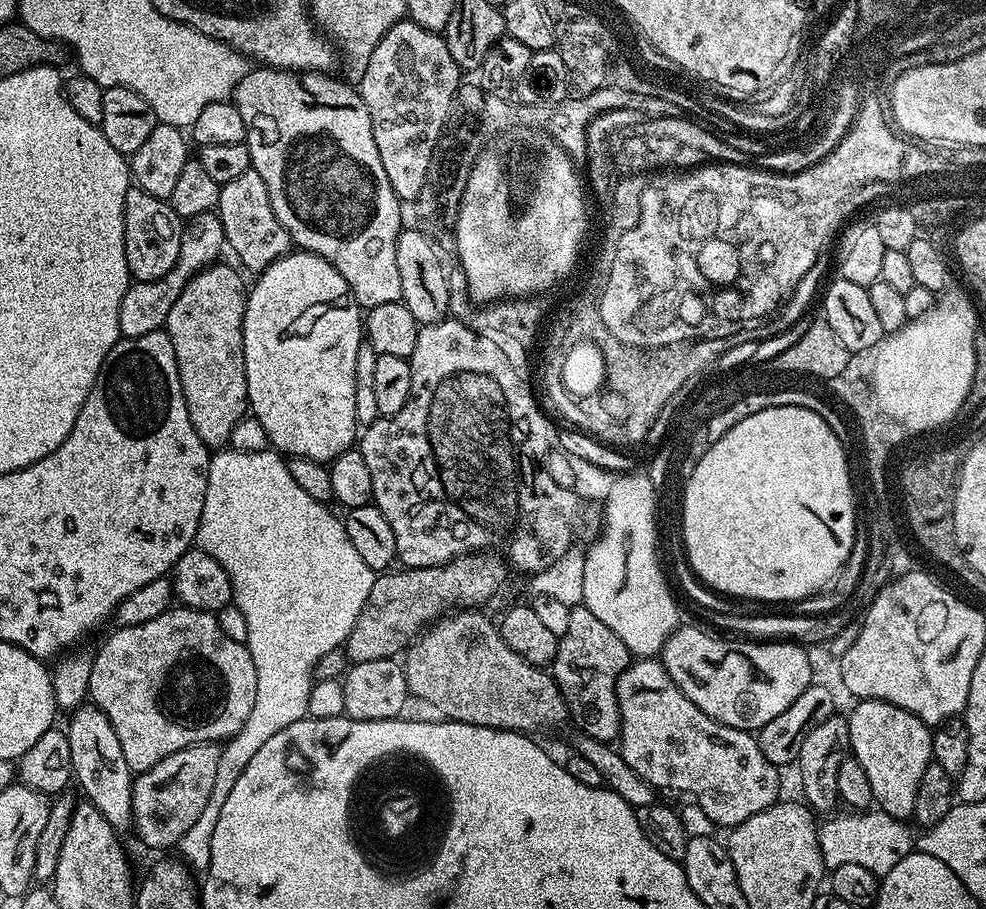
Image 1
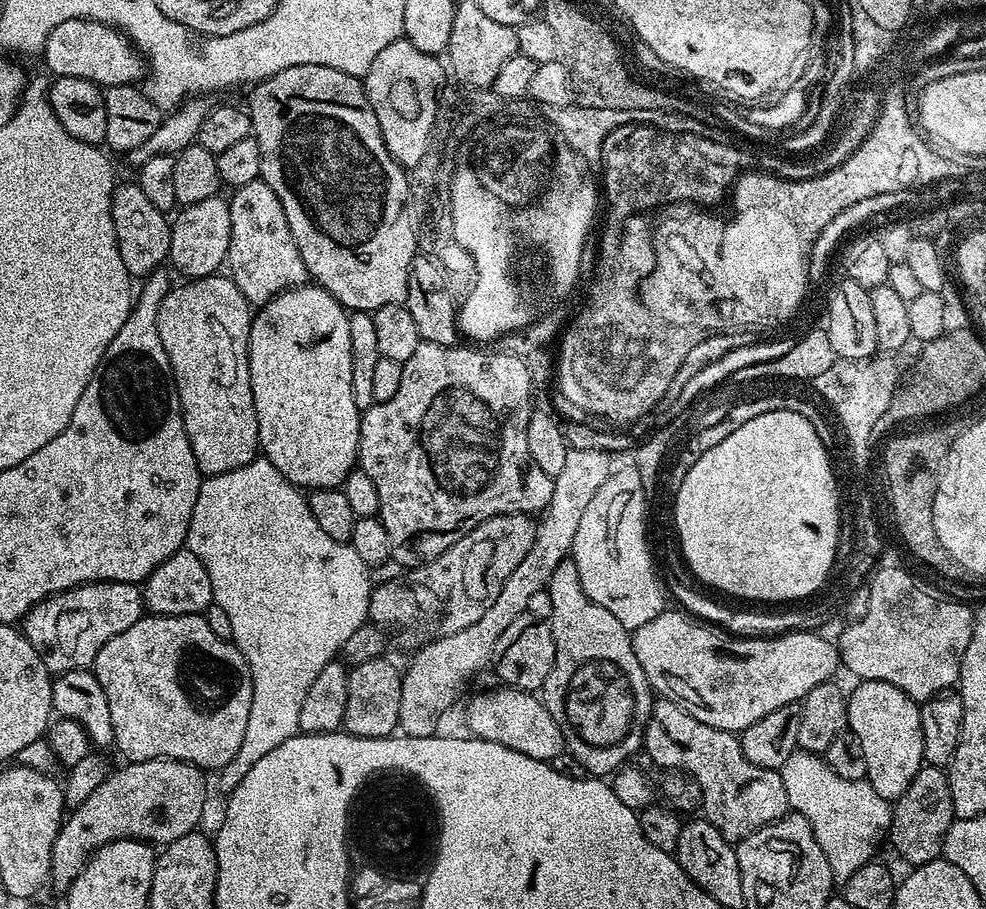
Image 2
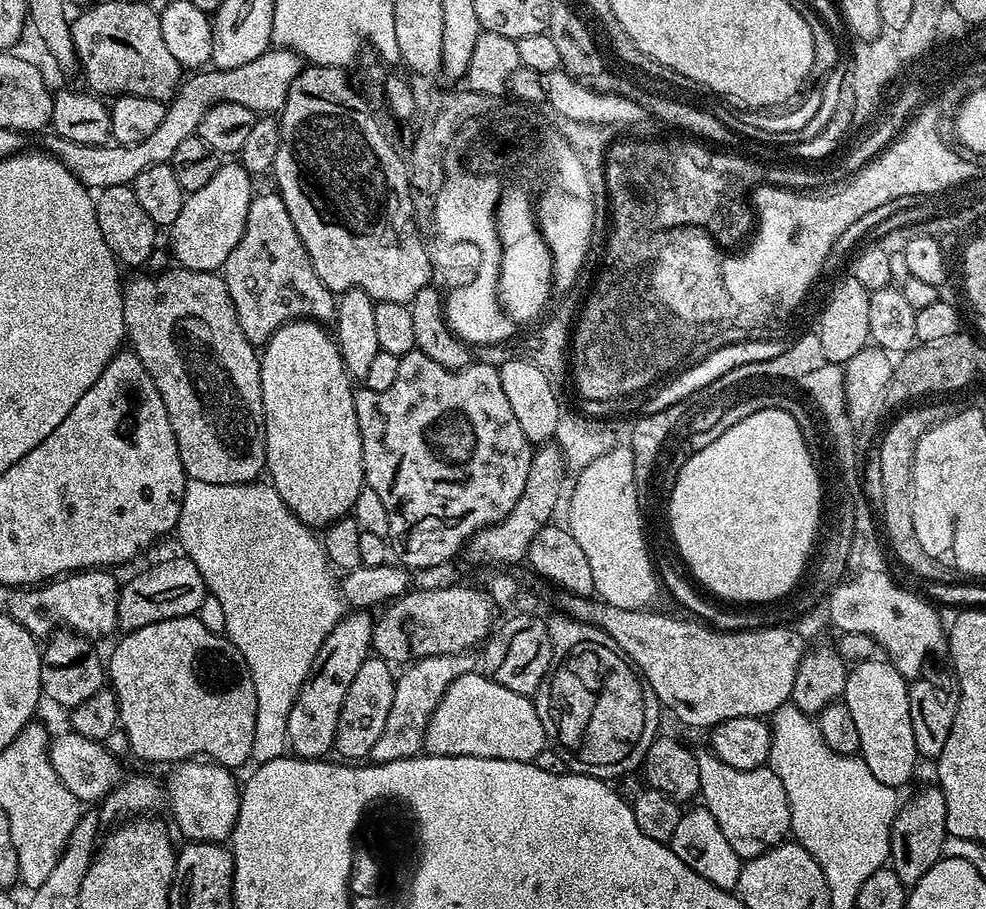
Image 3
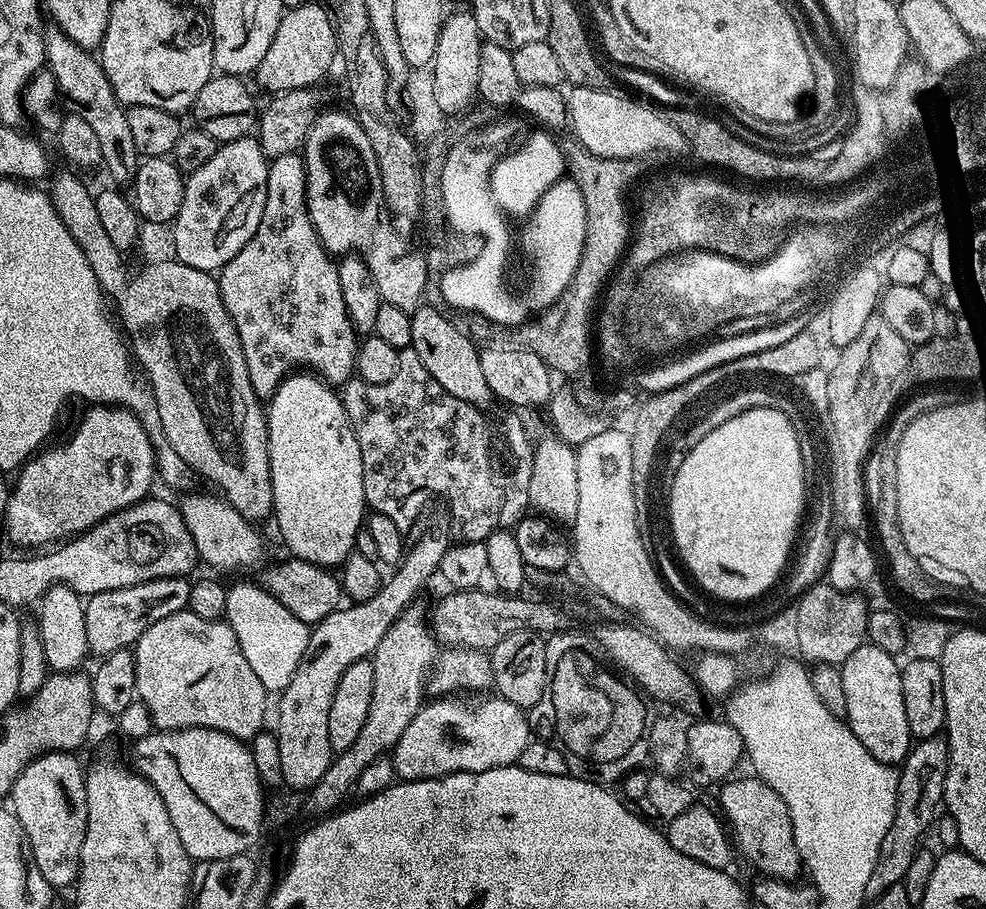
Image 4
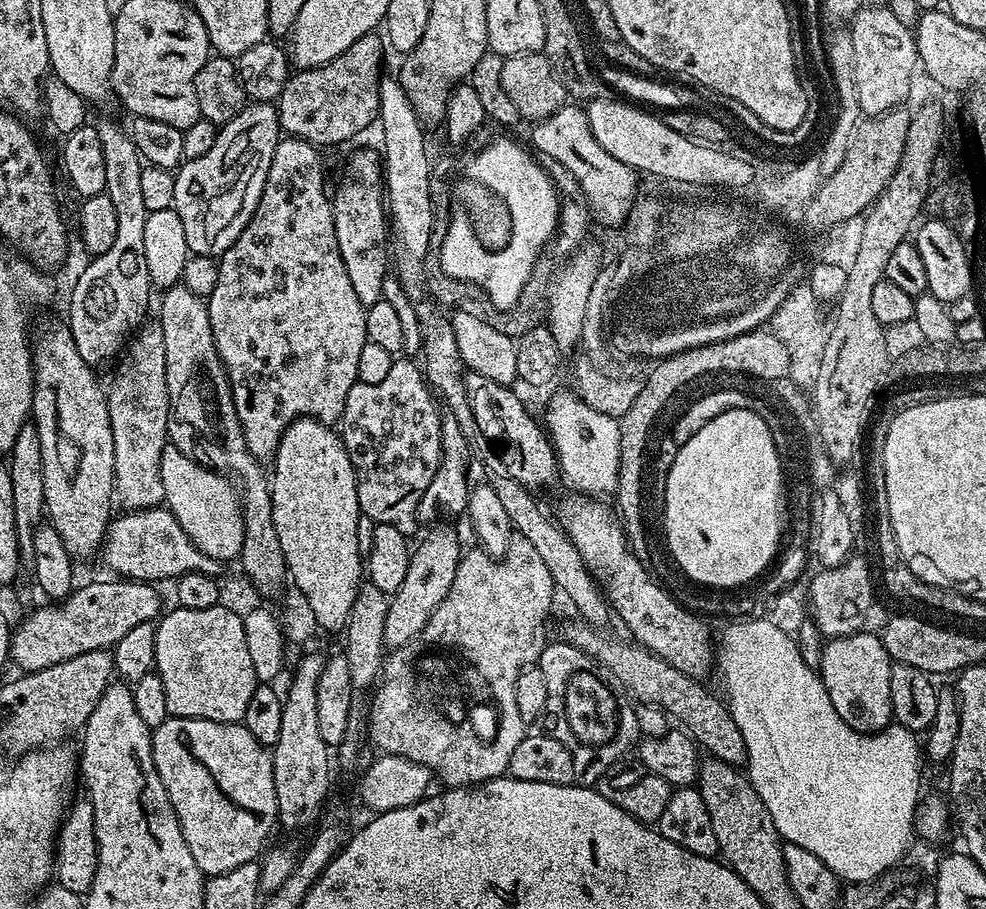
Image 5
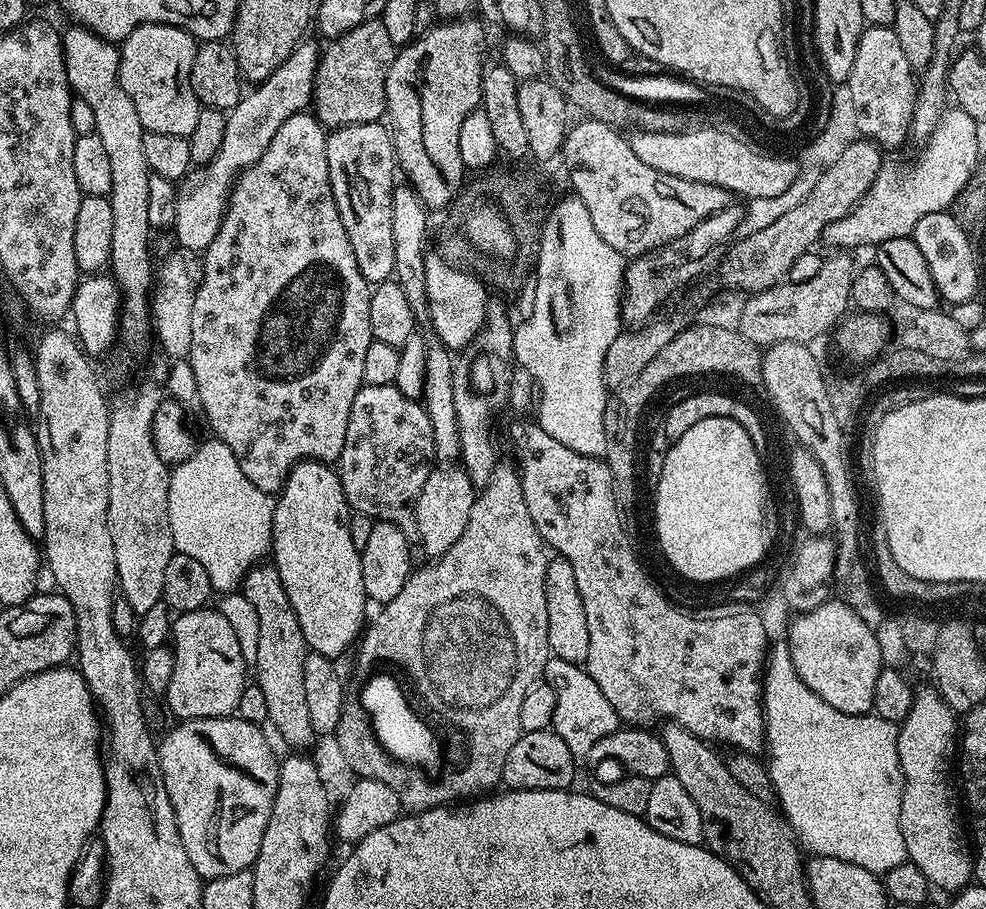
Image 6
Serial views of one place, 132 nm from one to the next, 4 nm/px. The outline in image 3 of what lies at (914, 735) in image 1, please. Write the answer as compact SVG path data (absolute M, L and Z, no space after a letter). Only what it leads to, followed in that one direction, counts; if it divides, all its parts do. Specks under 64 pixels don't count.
M873 658L852 664L842 702L850 710L858 729L859 757L870 766L870 774L886 786L900 790L916 768L914 726L910 726L909 681L887 659Z

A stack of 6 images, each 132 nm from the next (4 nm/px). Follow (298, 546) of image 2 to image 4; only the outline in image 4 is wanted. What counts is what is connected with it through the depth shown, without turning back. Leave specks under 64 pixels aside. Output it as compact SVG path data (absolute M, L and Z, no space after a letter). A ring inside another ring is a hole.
M188 496L184 501L179 501L178 507L190 534L193 536L194 546L197 547L199 559L212 568L225 568L232 572L235 568L252 568L264 556L264 540L255 523L247 520L227 500L216 496ZM232 584L226 598L226 623L232 627L250 662L250 670L258 674L265 692L279 694L283 692L294 670L298 670L301 660L308 655L308 637L310 628L300 621L278 600L261 586L255 584Z

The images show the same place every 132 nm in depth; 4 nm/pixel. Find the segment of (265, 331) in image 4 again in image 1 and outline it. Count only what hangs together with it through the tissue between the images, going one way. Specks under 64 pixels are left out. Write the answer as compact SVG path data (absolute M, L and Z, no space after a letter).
M249 170L246 174L238 174L231 182L220 185L220 207L218 215L222 222L225 245L240 259L241 269L249 268L252 274L259 274L271 266L275 260L288 255L293 247L290 234L278 222L274 214L274 206L270 206L270 194L266 190L266 182L258 173Z

